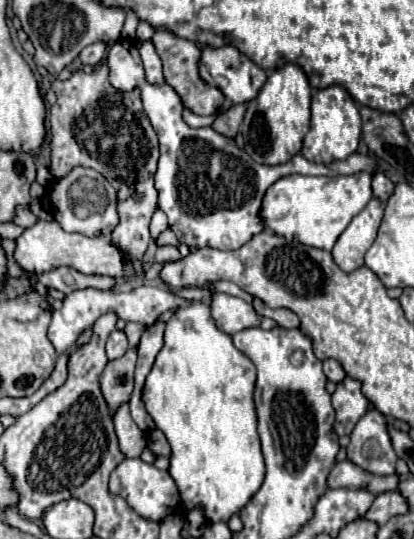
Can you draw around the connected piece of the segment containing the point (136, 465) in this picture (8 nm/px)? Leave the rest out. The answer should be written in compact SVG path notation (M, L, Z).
M125 458L111 474L109 480L109 490L117 496L121 496L137 514L141 514L143 518L161 522L167 514L177 512L179 504L181 504L181 496L179 490L171 478L169 472L155 468L153 464L143 462L141 458Z

